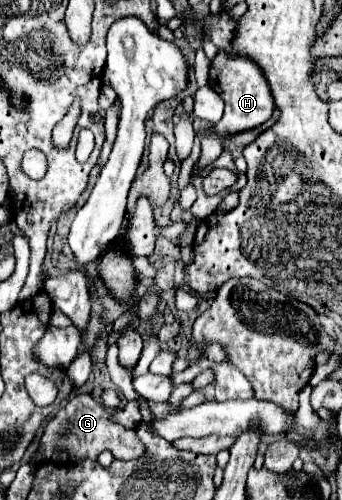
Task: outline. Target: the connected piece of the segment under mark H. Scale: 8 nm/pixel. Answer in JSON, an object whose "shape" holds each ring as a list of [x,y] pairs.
{"shape":[[[220,50],[218,56],[212,60],[210,66],[210,76],[214,82],[214,90],[222,96],[226,108],[224,108],[224,116],[222,120],[216,124],[220,134],[236,134],[242,130],[250,130],[256,128],[260,124],[264,124],[272,112],[274,112],[274,100],[270,94],[270,88],[260,72],[260,68],[246,60],[246,58],[226,58],[226,54]]]}

